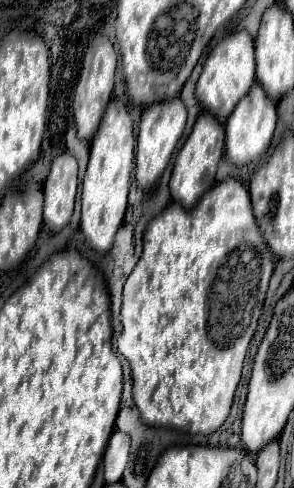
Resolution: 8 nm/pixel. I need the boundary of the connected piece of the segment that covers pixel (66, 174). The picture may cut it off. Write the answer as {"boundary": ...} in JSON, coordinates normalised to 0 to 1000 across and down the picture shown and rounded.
{"boundary":[[[218,311],[177,328],[170,357],[150,373],[150,459],[163,463],[170,475],[204,475],[238,455],[252,434],[259,385],[265,385],[265,332],[245,316]]]}

